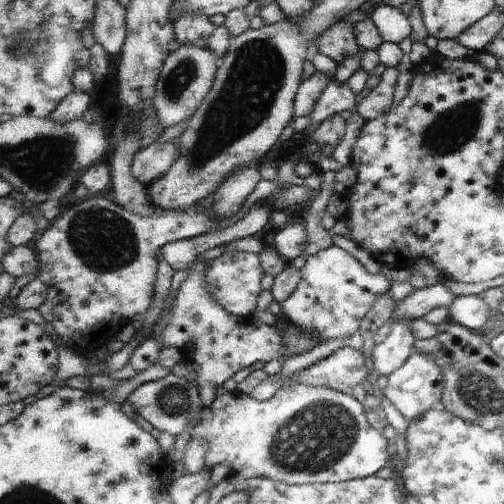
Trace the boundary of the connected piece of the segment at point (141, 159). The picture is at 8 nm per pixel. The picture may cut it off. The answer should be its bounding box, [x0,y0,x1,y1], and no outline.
[132,140,179,186]

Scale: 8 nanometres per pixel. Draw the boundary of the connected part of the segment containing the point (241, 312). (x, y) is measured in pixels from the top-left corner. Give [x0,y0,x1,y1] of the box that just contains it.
[207,251,266,318]

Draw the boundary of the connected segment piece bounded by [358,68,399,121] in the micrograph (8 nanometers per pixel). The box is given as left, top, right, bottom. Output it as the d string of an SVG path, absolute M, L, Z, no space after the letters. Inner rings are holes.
M385 68L378 85L359 102L358 114L365 120L373 120L391 112L395 100L395 85L399 72L396 68Z

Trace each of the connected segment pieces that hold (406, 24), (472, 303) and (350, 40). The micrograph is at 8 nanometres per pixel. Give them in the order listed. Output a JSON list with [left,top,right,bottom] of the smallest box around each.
[[371,4,413,44],[448,295,492,331],[317,22,361,64]]

